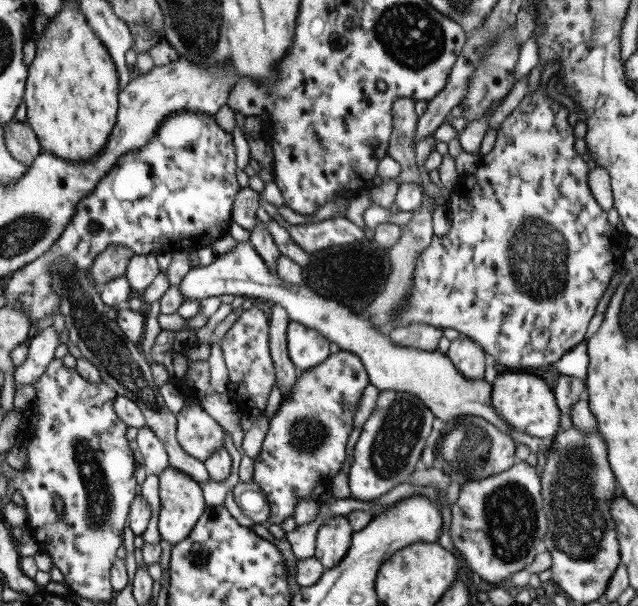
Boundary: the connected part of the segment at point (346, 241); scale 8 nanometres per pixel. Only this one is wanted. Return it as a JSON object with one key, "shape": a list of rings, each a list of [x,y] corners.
{"shape":[[[260,199],[259,206],[264,207],[272,220],[285,229],[290,238],[304,253],[311,253],[334,245],[349,245],[365,238],[363,230],[345,217],[333,217],[316,223],[292,225],[286,223],[278,215],[275,207],[268,205],[268,202]]]}

